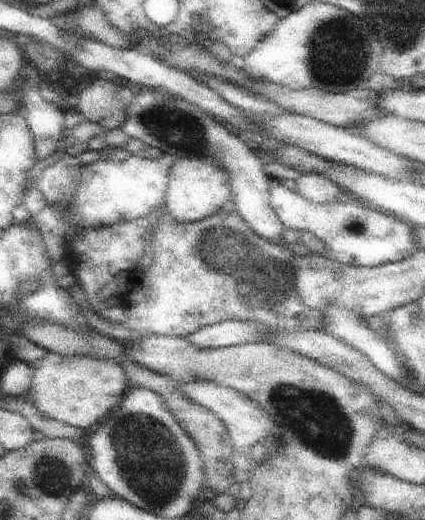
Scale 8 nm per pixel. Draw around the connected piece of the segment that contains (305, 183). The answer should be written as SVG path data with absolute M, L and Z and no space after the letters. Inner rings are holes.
M301 174L295 183L297 192L310 202L320 204L337 202L343 193L338 185L317 174Z

